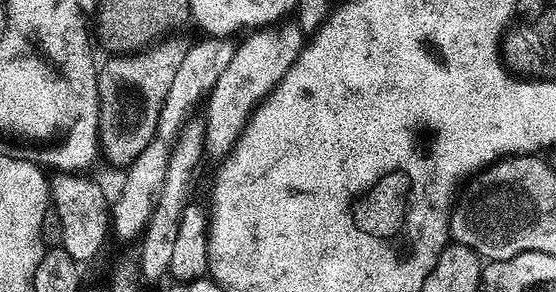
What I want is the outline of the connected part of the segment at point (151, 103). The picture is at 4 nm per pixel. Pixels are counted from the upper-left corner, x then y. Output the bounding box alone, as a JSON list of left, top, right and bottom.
[98,39,187,167]

